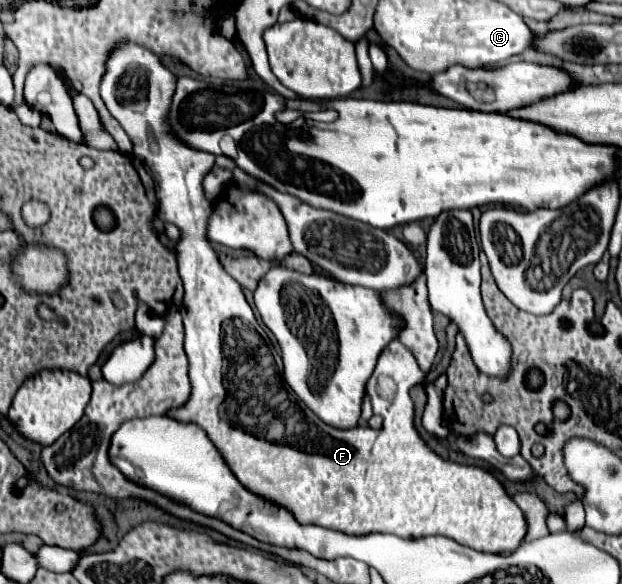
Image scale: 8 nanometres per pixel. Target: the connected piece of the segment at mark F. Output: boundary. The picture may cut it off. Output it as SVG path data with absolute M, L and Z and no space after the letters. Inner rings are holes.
M124 41L124 45L116 45L116 49L112 51L112 57L108 57L108 69L104 71L104 81L100 81L100 97L102 97L102 101L106 103L110 115L122 125L122 129L124 129L126 135L128 135L128 139L132 141L134 155L144 161L146 169L150 171L150 175L152 175L154 181L156 181L156 197L158 197L158 209L156 209L156 213L158 213L158 217L160 217L162 221L174 223L174 225L180 229L180 239L178 239L178 243L176 243L174 249L176 249L178 273L180 273L180 279L182 279L184 291L186 291L186 293L184 293L184 307L182 307L180 313L182 313L184 329L186 329L184 349L186 349L188 363L190 363L188 375L190 375L192 393L190 393L190 399L188 399L180 409L170 409L170 411L168 411L168 417L172 417L172 419L176 419L176 421L182 421L182 423L196 423L196 425L200 425L200 429L206 431L206 435L210 437L210 441L216 445L216 449L218 449L220 455L224 457L226 465L232 469L234 477L240 479L240 483L242 483L250 493L256 493L258 497L266 497L268 501L286 507L290 513L294 513L294 517L296 517L302 525L320 525L320 527L328 527L328 529L334 529L334 531L344 531L344 533L348 533L348 535L368 535L368 533L372 533L372 531L374 531L374 533L390 533L390 535L398 535L398 537L404 537L404 539L420 539L420 537L428 537L428 535L446 535L446 537L458 541L460 545L466 545L466 547L472 547L472 549L484 551L484 553L486 553L486 551L488 551L488 553L516 551L518 545L520 545L520 541L522 541L522 537L526 535L526 519L524 519L522 511L518 509L518 505L506 495L506 491L504 491L504 487L500 485L500 481L498 481L492 473L488 473L486 469L482 469L482 467L470 467L470 465L458 465L458 463L452 463L452 461L444 461L444 459L438 457L432 449L426 447L426 443L420 439L418 431L414 429L414 405L412 405L412 399L410 399L408 391L410 391L416 383L422 383L424 377L426 377L426 373L420 371L420 367L418 367L416 359L412 357L410 349L406 349L404 345L400 345L400 339L398 339L398 337L392 339L390 345L382 351L382 357L378 359L378 365L376 365L376 369L374 369L374 375L372 375L370 381L366 383L366 393L368 393L368 397L370 397L372 411L374 411L376 415L382 415L382 417L384 417L384 427L378 429L378 431L374 431L374 429L370 429L370 427L352 427L352 429L344 429L344 431L342 431L342 429L336 429L336 427L330 427L330 425L326 425L324 421L320 421L320 419L296 397L296 393L292 393L292 389L288 389L288 385L286 385L286 381L284 381L284 377L282 377L282 359L280 359L278 351L274 349L274 345L270 343L268 331L264 331L264 327L260 327L260 323L258 323L256 317L254 317L252 307L248 305L248 301L246 301L246 297L244 297L244 293L242 293L242 287L238 285L236 279L232 279L232 277L224 271L224 267L222 267L222 263L220 263L220 259L218 259L214 247L210 245L206 225L208 225L208 217L210 217L210 213L212 213L212 203L210 203L210 201L206 199L206 195L204 195L202 179L204 179L206 173L212 169L214 157L212 157L210 153L202 153L202 151L188 149L186 145L180 143L180 139L176 139L176 137L170 133L170 129L168 129L168 125L166 125L166 115L168 115L168 109L170 109L170 99L172 99L172 79L176 79L176 77L160 63L160 59L156 57L156 53L152 53L150 49L144 49L142 45L132 45L130 41ZM380 375L388 375L388 377L394 379L396 391L394 391L394 397L392 397L392 399L384 399L384 397L376 391L376 379L378 379ZM220 419L234 419L234 427L236 427L236 429L234 429L232 425L228 425L228 423L222 423Z

